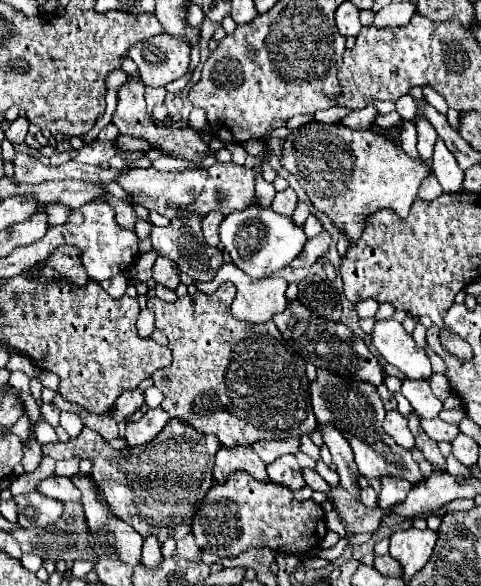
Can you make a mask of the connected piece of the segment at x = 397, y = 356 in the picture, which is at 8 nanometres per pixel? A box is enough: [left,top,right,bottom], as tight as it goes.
[372,318,430,378]

